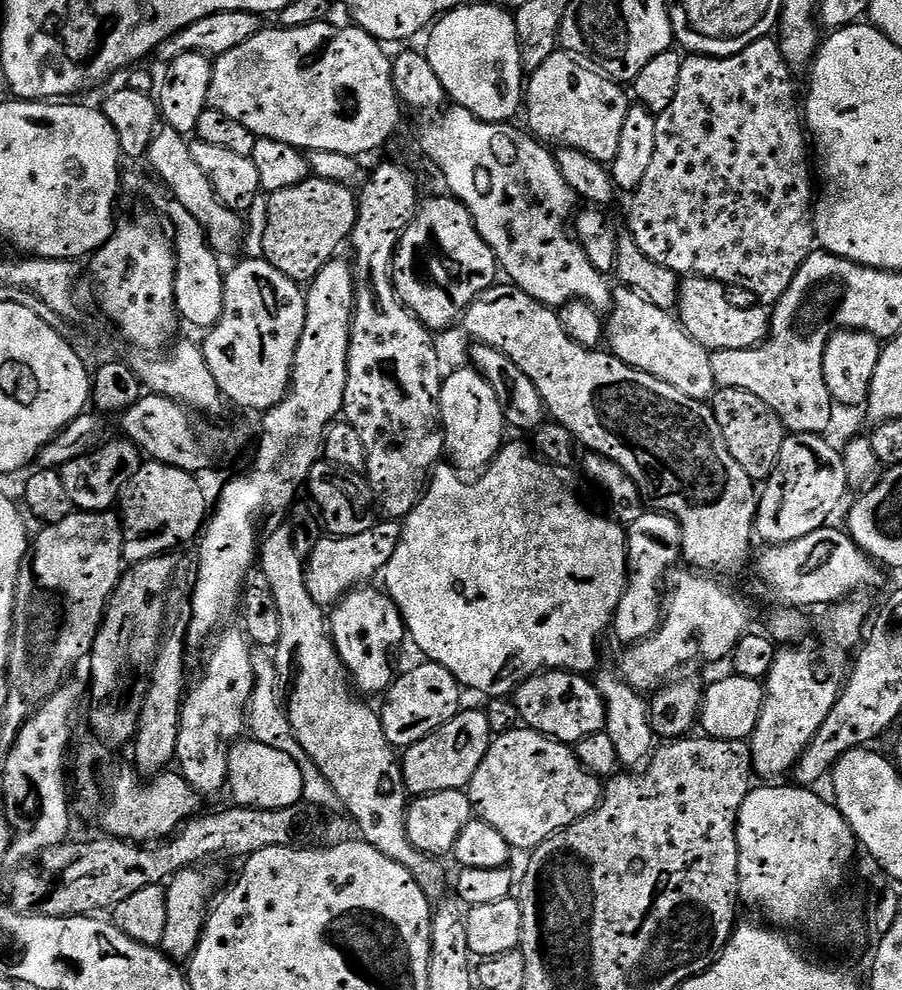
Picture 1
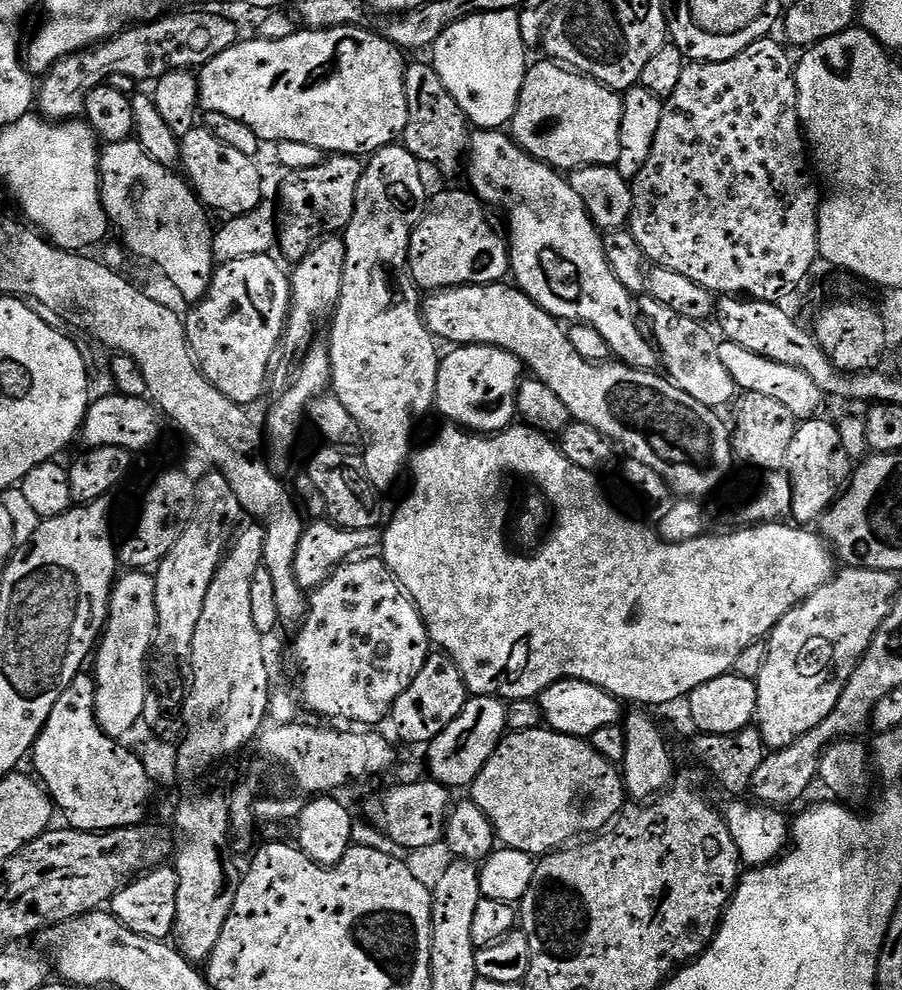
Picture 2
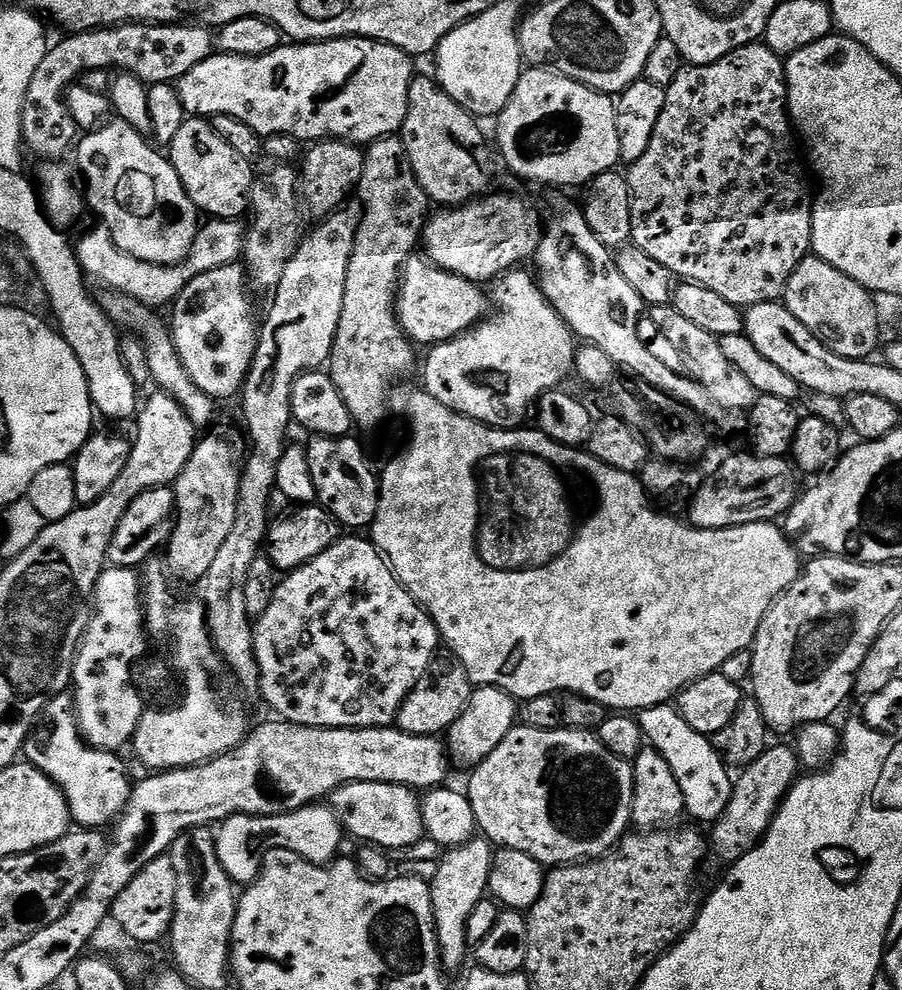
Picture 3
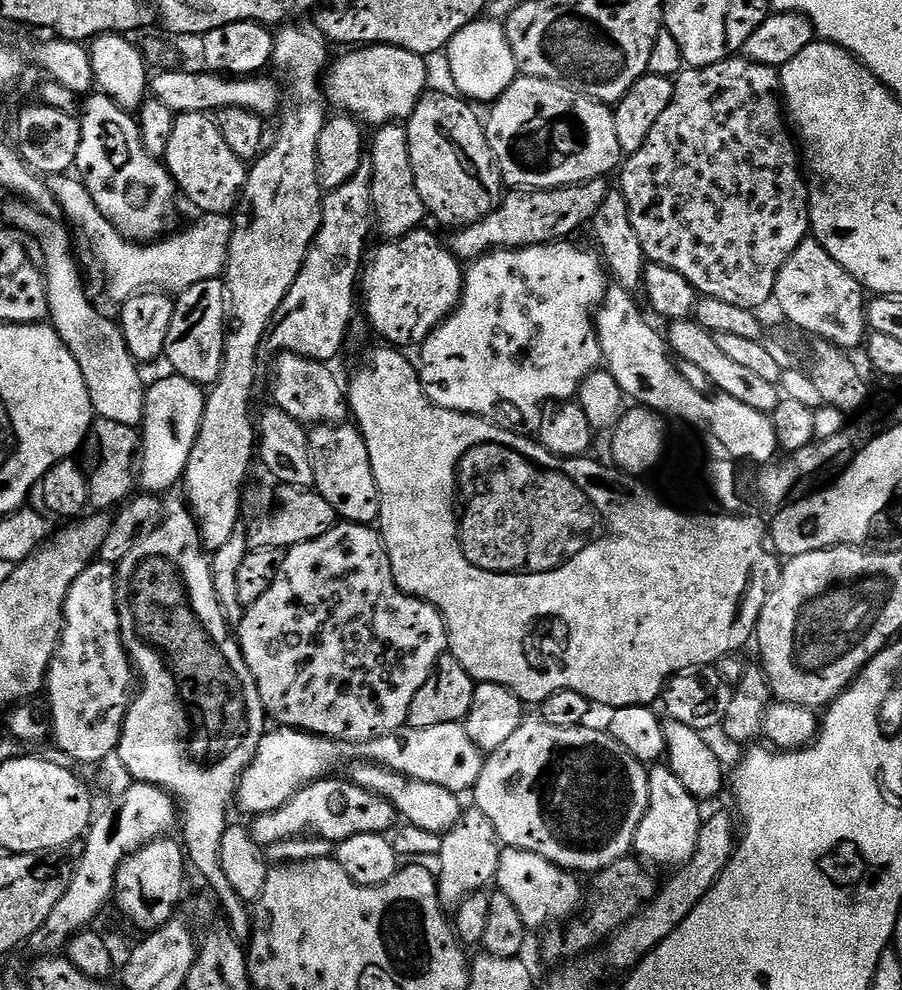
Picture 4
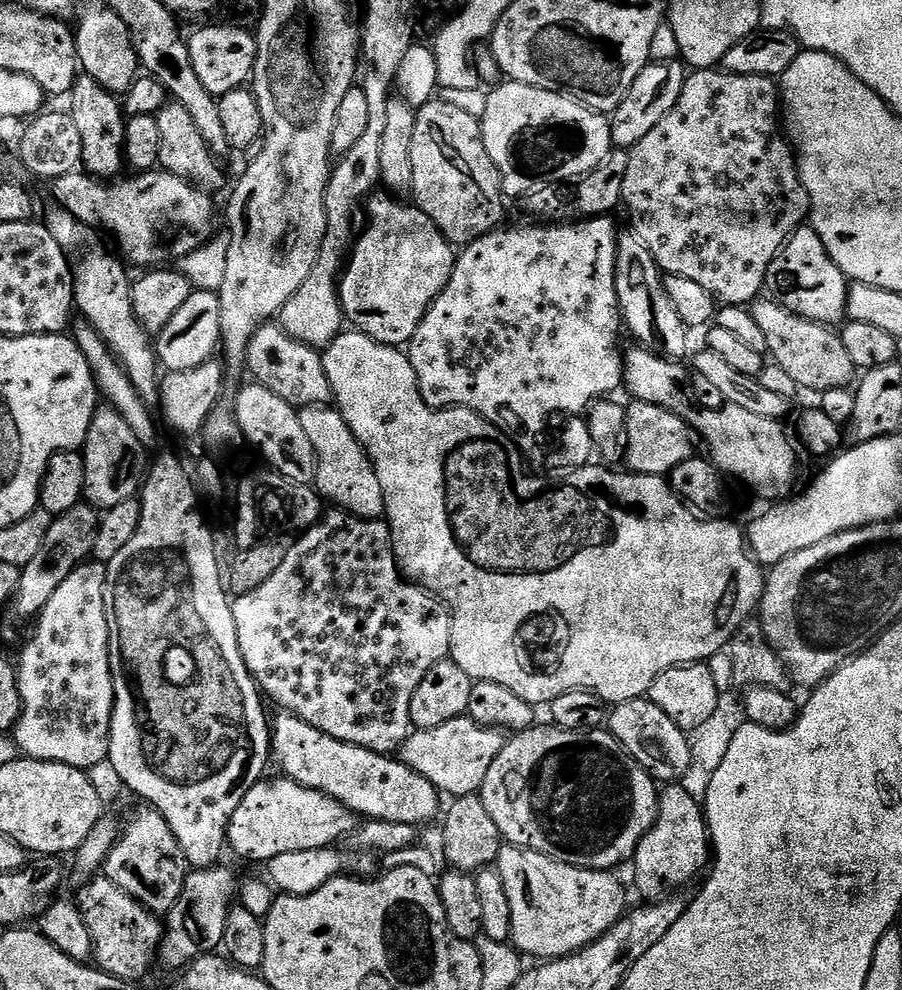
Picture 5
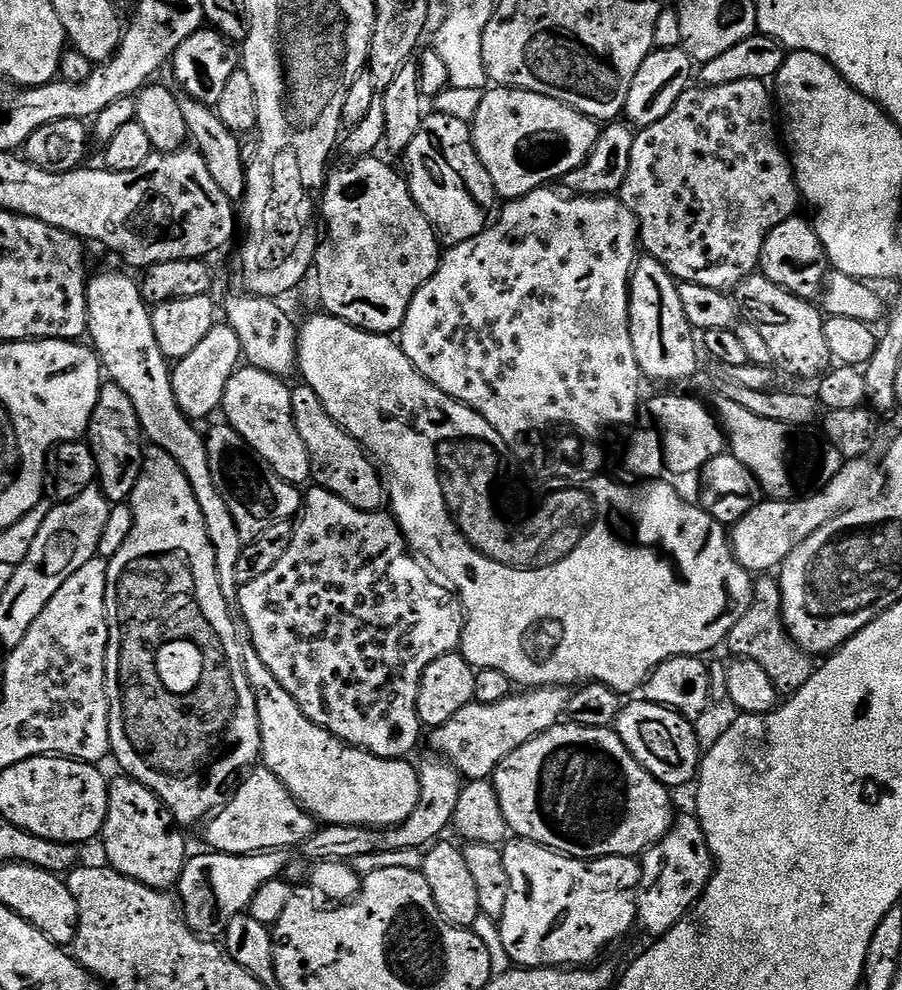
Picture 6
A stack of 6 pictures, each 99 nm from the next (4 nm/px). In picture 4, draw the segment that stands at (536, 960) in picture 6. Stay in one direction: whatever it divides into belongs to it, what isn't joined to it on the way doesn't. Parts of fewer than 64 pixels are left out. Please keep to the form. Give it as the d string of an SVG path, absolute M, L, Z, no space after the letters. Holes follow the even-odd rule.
M505 847L500 853L498 874L494 884L499 891L506 894L506 898L510 898L510 902L514 902L514 907L518 910L525 926L529 930L536 930L544 927L547 929L557 922L567 921L579 904L581 907L586 892L580 889L580 884L576 880L579 879L573 873L559 868L554 862L538 854Z

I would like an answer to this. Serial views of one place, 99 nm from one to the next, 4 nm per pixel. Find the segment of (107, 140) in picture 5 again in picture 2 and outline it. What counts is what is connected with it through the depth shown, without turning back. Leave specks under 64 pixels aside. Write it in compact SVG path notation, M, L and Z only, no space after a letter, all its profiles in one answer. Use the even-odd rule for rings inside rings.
M134 138L105 143L100 154L100 197L109 225L120 231L123 247L131 255L133 252L157 264L165 278L180 291L182 299L199 302L208 295L214 271L213 231L208 230L209 213L204 205L187 179L176 174L154 162Z

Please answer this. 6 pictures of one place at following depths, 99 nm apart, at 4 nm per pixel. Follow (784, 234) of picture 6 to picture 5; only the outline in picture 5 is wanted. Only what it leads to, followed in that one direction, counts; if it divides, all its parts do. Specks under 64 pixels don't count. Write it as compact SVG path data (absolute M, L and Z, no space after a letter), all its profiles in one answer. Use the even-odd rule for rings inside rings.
M810 226L800 227L784 243L774 262L770 262L764 286L771 299L802 320L813 320L829 326L845 323L850 281L832 261L826 246L822 246L822 238L818 238L818 234Z

